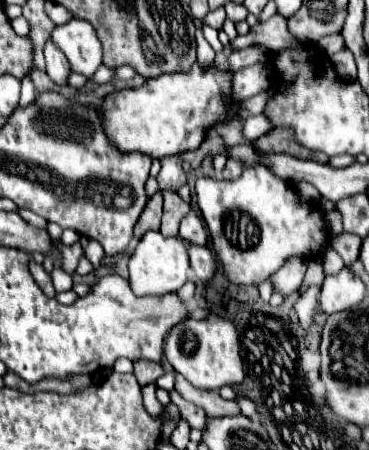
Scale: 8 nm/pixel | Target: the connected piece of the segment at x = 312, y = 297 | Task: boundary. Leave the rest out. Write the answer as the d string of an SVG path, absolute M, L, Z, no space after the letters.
M311 286L294 305L301 326L305 327L305 329L309 329L311 326L312 314L317 304L316 296L319 295L320 290L321 286Z

